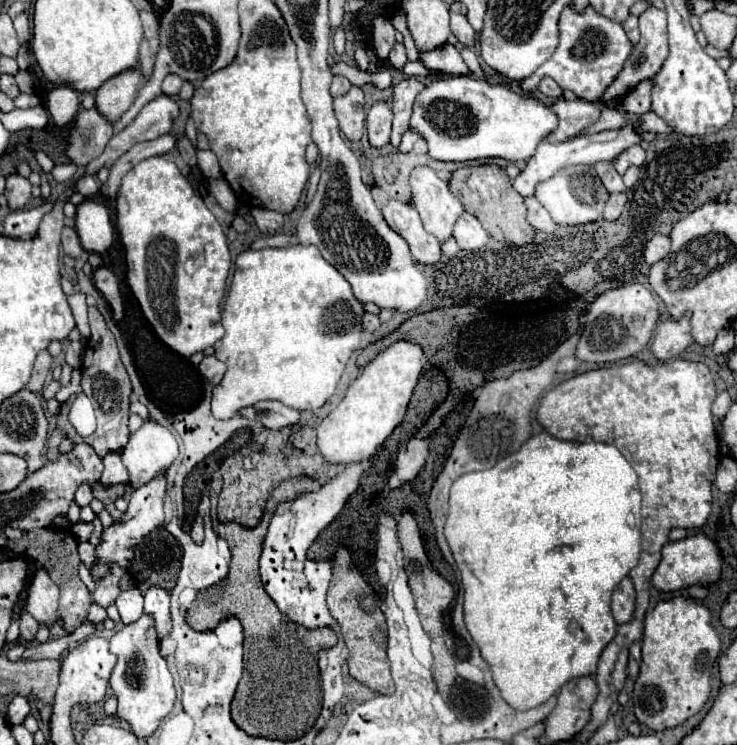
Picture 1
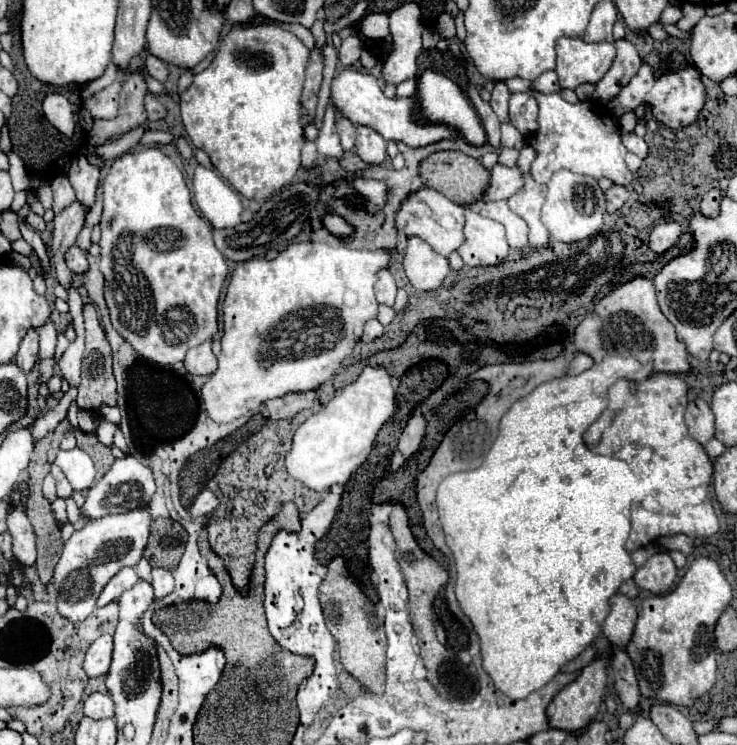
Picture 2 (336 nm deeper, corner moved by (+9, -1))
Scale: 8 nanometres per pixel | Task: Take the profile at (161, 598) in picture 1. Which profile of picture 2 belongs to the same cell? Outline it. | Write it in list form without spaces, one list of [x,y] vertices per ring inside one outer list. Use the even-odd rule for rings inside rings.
[[[152,568],[152,586],[154,586],[154,596],[156,600],[164,598],[174,590],[174,576],[166,568]]]

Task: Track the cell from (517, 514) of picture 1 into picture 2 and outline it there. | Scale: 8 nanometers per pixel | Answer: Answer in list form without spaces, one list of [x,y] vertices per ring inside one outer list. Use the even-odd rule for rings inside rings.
[[[606,356],[602,362],[594,364],[592,368],[584,370],[578,376],[562,376],[562,378],[556,378],[552,382],[540,384],[528,396],[516,400],[512,404],[512,408],[502,416],[498,436],[494,440],[488,456],[484,458],[482,466],[478,466],[476,470],[450,474],[438,486],[436,504],[438,504],[438,512],[440,512],[440,522],[442,522],[442,528],[444,528],[444,534],[446,534],[446,544],[454,554],[456,572],[458,572],[458,576],[456,576],[456,598],[458,598],[462,610],[466,612],[466,616],[472,620],[474,630],[480,638],[482,666],[484,666],[486,674],[494,680],[494,686],[498,690],[502,690],[504,694],[508,694],[514,700],[526,698],[530,692],[548,684],[568,660],[576,658],[580,652],[584,652],[596,640],[596,636],[602,630],[602,622],[610,612],[610,596],[616,594],[620,584],[630,580],[636,572],[636,566],[632,564],[630,554],[624,550],[626,538],[630,534],[630,508],[634,504],[634,474],[624,460],[590,452],[584,444],[582,434],[606,410],[606,406],[608,406],[606,392],[612,384],[616,384],[620,378],[626,378],[630,382],[642,382],[650,374],[652,374],[652,364],[650,362],[642,364],[634,358]]]

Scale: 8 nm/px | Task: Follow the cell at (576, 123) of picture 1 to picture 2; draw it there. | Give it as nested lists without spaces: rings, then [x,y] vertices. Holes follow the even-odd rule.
[[[512,94],[510,98],[510,124],[514,124],[524,138],[538,130],[538,104],[532,94]]]

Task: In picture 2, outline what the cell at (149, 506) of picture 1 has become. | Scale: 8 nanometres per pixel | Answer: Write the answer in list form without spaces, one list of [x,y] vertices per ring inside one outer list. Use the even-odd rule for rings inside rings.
[[[136,508],[126,514],[86,522],[70,536],[52,576],[52,584],[58,592],[58,612],[66,620],[80,622],[88,618],[108,580],[124,566],[136,566],[140,562],[150,534],[150,522],[148,508]]]

